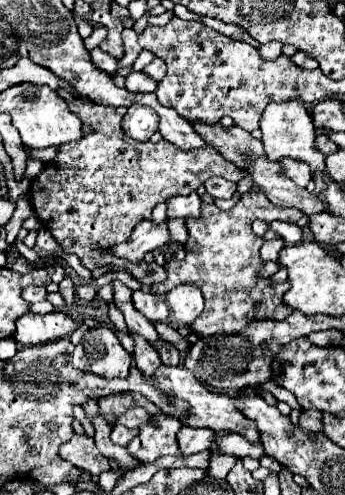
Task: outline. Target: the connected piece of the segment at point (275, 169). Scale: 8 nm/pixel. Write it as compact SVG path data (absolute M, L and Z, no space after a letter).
M196 123L194 125L196 133L206 141L212 143L228 161L232 161L236 167L246 167L250 171L250 177L254 179L254 187L264 191L268 195L268 199L280 207L296 207L300 211L304 211L304 215L314 215L314 213L322 213L324 211L324 201L320 197L316 197L314 193L310 193L308 189L296 187L296 183L292 183L286 175L280 175L280 165L268 161L268 157L264 155L264 147L262 141L252 137L248 131L244 131L242 127L232 127L232 129L222 129L218 123L214 125L202 125Z

